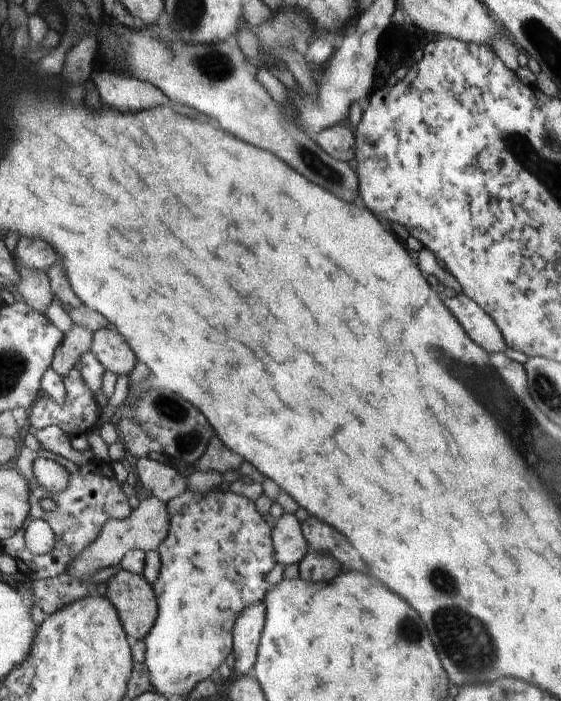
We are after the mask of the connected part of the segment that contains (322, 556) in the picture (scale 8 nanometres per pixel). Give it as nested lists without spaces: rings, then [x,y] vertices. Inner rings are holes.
[[[310,550],[299,563],[299,578],[311,582],[327,583],[342,574],[343,564],[332,554]]]

